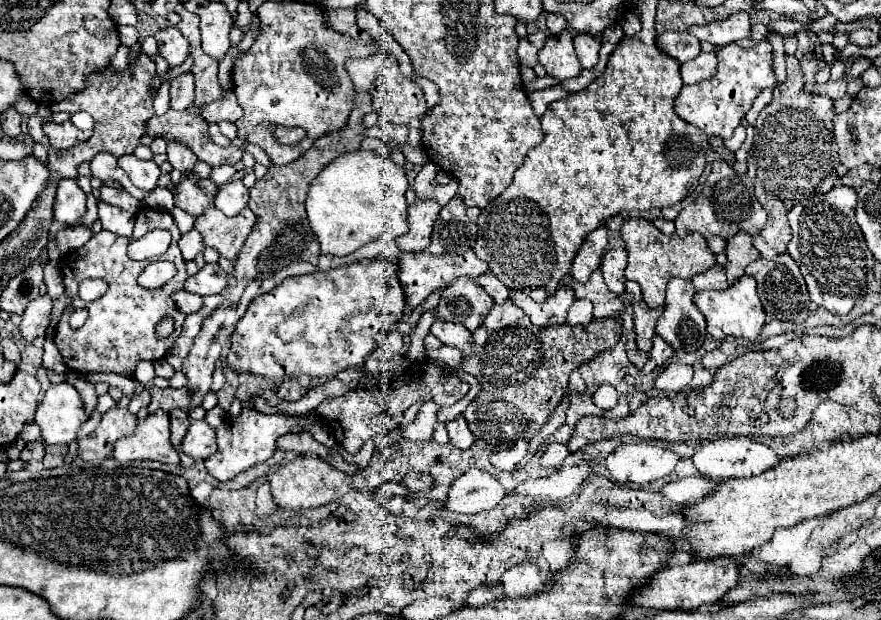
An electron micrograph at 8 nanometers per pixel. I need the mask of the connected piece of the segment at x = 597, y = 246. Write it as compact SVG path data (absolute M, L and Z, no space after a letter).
M597 228L593 230L585 242L581 244L575 260L573 260L573 268L571 268L571 276L577 278L581 284L585 280L589 280L591 272L599 268L599 262L601 262L601 256L605 254L605 248L607 248L607 232L605 228Z

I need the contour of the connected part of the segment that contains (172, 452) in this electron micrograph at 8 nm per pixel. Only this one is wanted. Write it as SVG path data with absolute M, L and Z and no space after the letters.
M161 410L139 420L135 432L117 440L113 458L119 462L157 460L163 464L179 464L179 454L169 442L169 416Z

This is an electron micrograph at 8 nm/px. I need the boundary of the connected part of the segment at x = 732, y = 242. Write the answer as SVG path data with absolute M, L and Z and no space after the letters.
M737 232L733 238L727 238L727 246L725 246L725 254L727 254L727 264L725 264L725 274L729 284L733 284L743 272L745 268L757 260L761 254L753 248L751 236L747 232Z

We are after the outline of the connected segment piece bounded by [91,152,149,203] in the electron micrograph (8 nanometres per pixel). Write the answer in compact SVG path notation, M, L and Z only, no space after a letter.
M100 152L93 158L91 168L93 168L93 178L99 178L103 182L107 180L115 180L119 182L129 194L143 203L143 198L149 194L148 191L136 188L131 184L131 180L127 178L127 174L119 166L117 166L117 158L113 158L108 152Z

